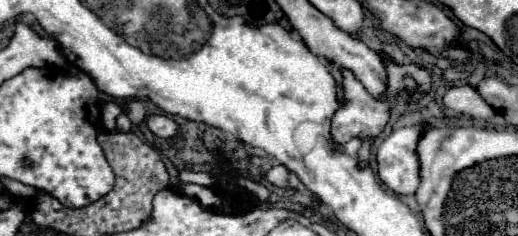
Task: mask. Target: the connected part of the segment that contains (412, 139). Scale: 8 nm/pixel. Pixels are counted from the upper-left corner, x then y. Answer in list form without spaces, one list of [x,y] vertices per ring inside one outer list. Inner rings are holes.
[[[428,125],[392,131],[376,151],[378,177],[398,195],[414,195],[420,185],[420,159],[416,147]]]

